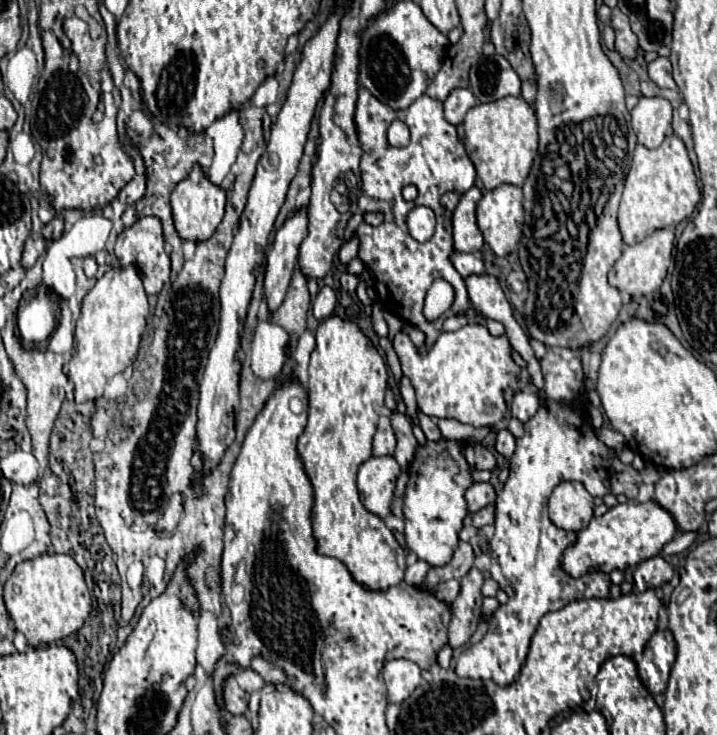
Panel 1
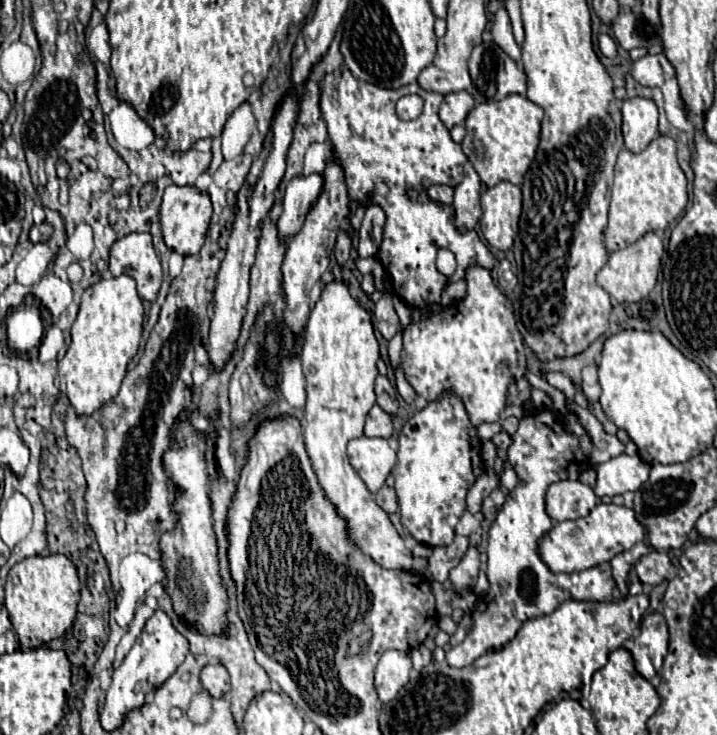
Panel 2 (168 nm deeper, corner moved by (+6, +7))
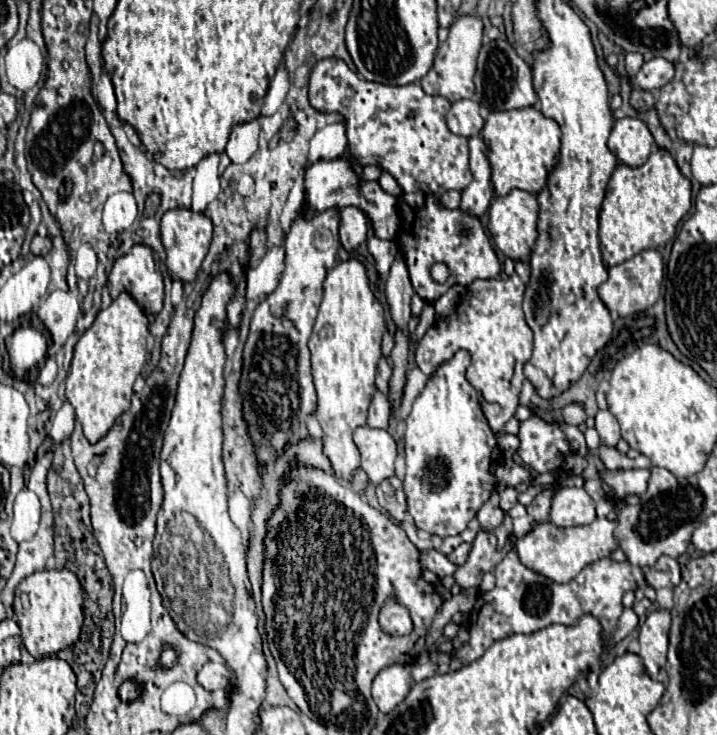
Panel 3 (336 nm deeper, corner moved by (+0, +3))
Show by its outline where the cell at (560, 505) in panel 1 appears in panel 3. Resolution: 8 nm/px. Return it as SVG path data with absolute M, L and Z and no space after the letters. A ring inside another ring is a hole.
M561 488L553 496L549 520L555 526L583 526L595 520L595 502L583 488Z

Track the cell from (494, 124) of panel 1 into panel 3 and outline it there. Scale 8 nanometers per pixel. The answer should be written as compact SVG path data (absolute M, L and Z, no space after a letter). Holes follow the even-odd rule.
M533 106L491 112L481 130L481 138L485 140L487 146L487 158L491 164L491 182L493 186L497 184L495 192L499 196L505 196L509 190L519 188L529 194L537 194L545 186L549 172L557 164L559 136L561 130L557 128L557 122L543 116L543 112Z

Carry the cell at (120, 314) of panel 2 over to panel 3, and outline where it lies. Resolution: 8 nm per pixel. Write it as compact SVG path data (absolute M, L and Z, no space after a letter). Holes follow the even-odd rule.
M121 292L111 306L99 310L91 328L87 328L75 344L69 376L65 380L65 396L75 408L77 422L81 422L89 442L97 442L107 434L121 412L129 408L133 382L141 374L147 358L147 326L149 320L143 308L129 292Z

